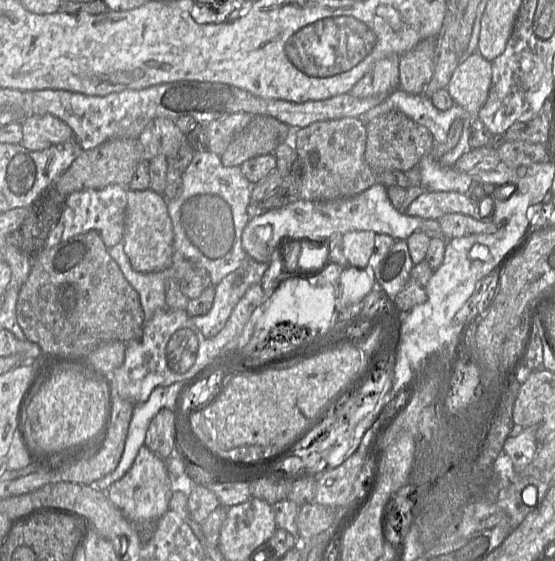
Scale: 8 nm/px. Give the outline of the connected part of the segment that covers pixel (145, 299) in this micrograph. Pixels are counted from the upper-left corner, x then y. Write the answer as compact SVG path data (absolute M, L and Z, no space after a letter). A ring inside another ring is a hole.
M123 243L108 248L108 253L118 264L126 280L136 290L145 314L145 323L156 311L168 308L166 303L166 270L160 272L136 271L124 252Z

